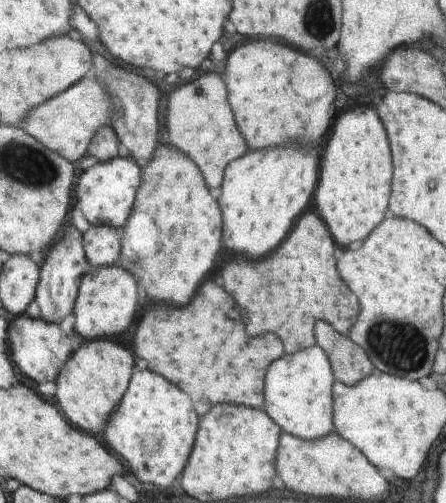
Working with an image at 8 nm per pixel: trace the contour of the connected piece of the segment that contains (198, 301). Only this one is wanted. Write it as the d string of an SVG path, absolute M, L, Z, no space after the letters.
M211 280L201 284L197 294L185 306L153 306L141 318L133 340L134 353L147 362L147 368L181 388L191 398L199 416L219 402L235 402L261 409L264 403L263 376L269 364L285 354L283 344L275 334L249 338L233 298Z

